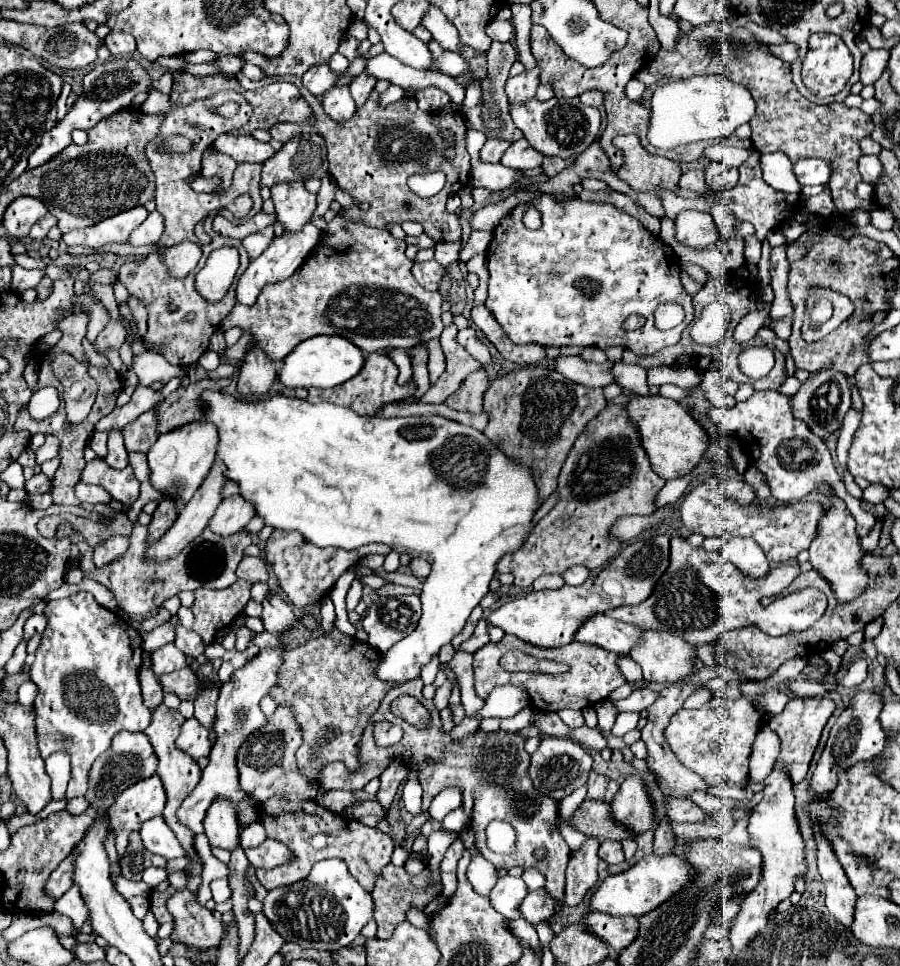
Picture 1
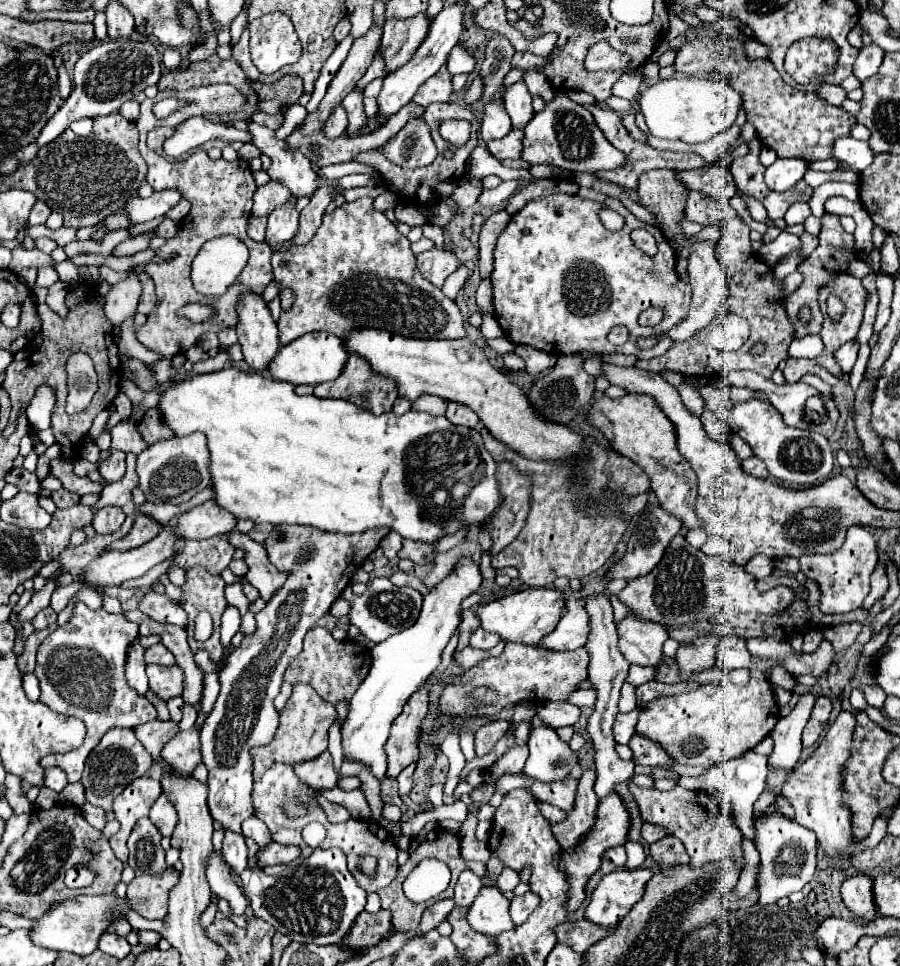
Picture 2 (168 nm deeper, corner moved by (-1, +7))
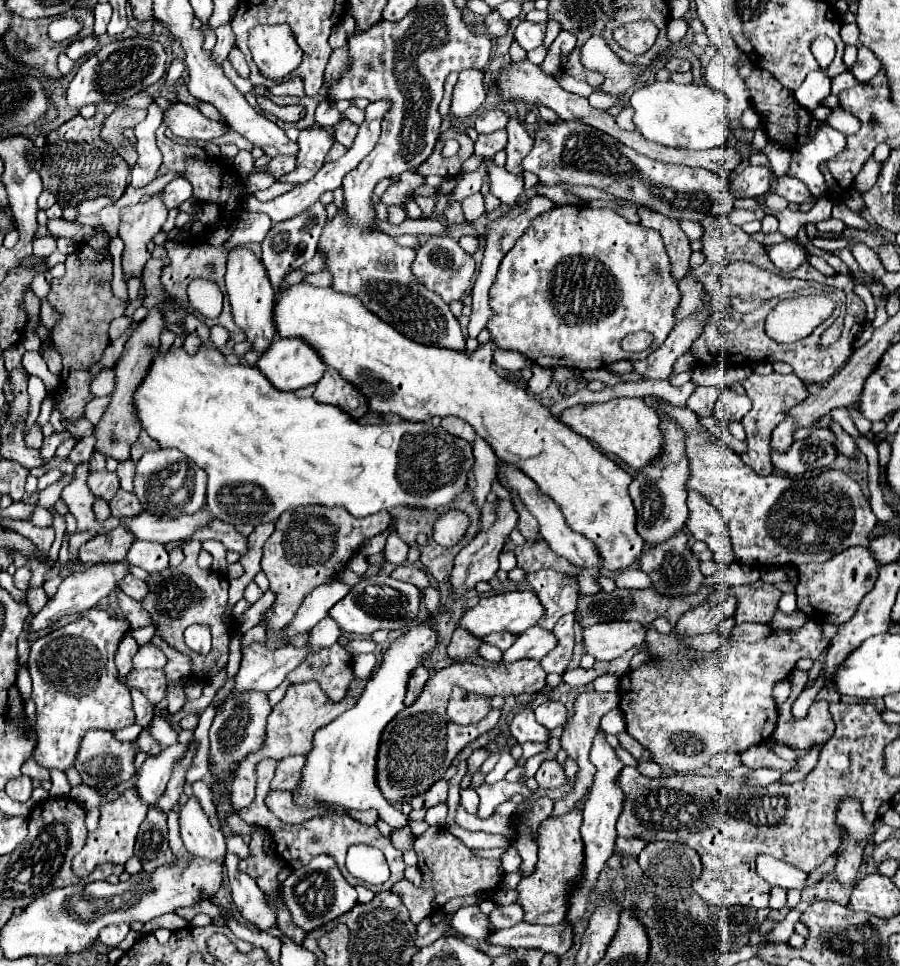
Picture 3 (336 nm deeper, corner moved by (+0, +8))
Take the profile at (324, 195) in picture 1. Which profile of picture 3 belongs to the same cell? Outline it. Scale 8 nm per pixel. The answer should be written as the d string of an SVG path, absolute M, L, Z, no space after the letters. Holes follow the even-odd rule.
M315 202L311 208L307 208L299 216L293 216L293 218L280 222L267 232L265 240L261 242L261 260L267 268L267 276L273 288L279 288L279 284L285 280L289 272L301 268L305 262L309 262L315 256L317 242L319 242L319 236L325 224L327 224L325 204Z

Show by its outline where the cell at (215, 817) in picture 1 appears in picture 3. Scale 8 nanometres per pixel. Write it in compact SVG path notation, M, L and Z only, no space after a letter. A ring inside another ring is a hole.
M227 854L225 856L225 868L229 874L229 886L233 904L239 910L239 914L253 924L257 930L271 930L277 928L277 914L275 908L265 900L265 894L255 884L251 876L245 876L243 872L237 872L237 856Z

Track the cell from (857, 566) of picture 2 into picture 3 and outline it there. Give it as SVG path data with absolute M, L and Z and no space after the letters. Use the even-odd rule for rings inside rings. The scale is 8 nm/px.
M853 546L827 560L825 564L805 564L797 568L799 584L797 584L797 608L805 612L805 616L819 624L843 624L853 618L859 602L875 586L877 580L877 562L873 560L869 548Z

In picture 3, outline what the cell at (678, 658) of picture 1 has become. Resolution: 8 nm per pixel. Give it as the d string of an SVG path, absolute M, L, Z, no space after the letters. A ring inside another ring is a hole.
M605 622L583 628L583 652L595 660L615 660L645 642L645 626L637 622Z

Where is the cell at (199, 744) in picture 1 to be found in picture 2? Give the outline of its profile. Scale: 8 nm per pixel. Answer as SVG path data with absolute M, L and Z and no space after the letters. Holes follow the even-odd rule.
M194 725L188 731L178 731L162 749L162 757L178 771L192 773L200 759L200 729Z

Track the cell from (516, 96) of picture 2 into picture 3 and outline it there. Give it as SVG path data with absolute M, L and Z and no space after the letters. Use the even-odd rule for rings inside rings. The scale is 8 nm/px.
M517 118L509 120L507 132L509 132L509 142L507 142L507 148L505 148L505 152L507 152L505 170L511 172L511 174L515 174L515 176L523 176L521 162L531 152L533 138L529 138L529 134L525 132L523 124Z

